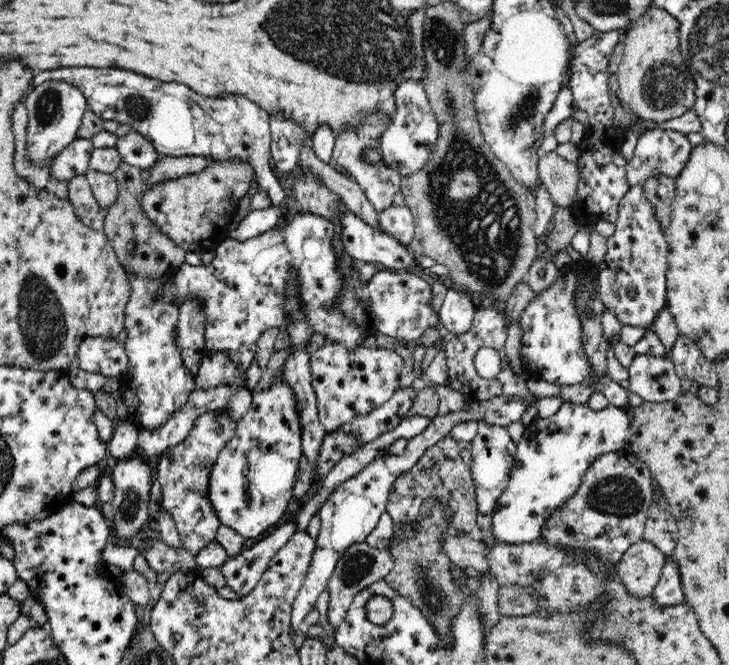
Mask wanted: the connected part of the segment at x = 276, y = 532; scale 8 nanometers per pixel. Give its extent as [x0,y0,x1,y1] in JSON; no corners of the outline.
[220,522,295,598]

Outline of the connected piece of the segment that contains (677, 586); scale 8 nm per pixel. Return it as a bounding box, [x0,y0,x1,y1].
[653,558,684,608]

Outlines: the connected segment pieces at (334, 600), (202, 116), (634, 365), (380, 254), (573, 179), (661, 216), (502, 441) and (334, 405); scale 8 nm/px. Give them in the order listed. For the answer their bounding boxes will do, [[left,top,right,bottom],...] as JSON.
[[327,542,395,634],[33,67,287,205],[627,354,683,402],[340,210,416,271],[537,150,579,206],[642,176,675,232],[472,419,517,545],[309,341,403,432]]

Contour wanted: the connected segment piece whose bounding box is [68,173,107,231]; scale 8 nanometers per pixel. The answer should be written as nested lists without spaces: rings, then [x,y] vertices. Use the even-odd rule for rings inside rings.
[[[86,173],[77,174],[70,180],[68,199],[74,207],[76,216],[94,231],[101,231],[107,215],[98,205],[91,191]]]

